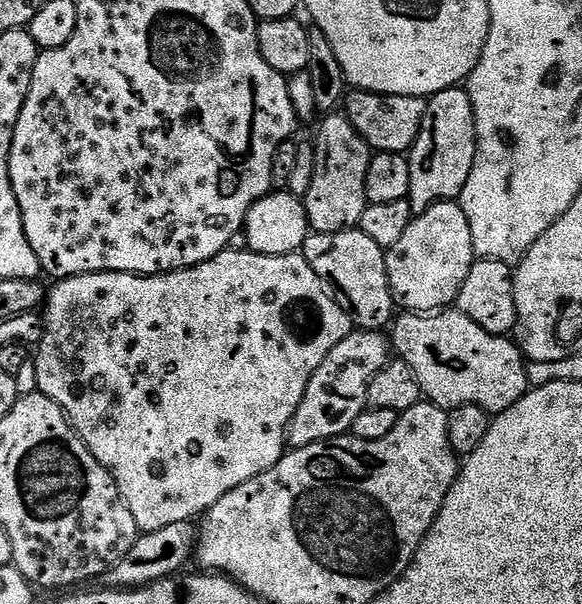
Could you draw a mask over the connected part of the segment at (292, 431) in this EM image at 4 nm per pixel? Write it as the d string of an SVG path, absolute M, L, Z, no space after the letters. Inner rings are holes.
M357 328L339 344L335 344L331 352L327 352L327 360L323 360L323 364L319 364L319 368L311 376L307 392L289 425L287 442L292 449L298 450L316 442L330 442L331 439L348 435L352 431L355 420L359 420L359 416L367 409L369 381L391 361L391 342L386 335L385 338L383 335L381 330Z

